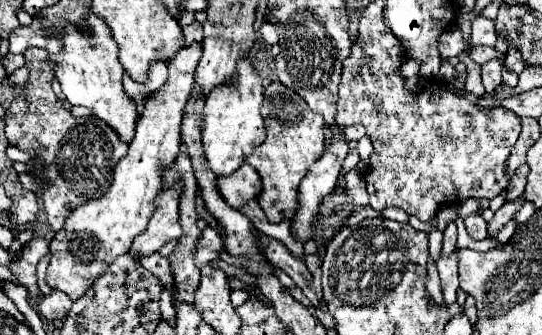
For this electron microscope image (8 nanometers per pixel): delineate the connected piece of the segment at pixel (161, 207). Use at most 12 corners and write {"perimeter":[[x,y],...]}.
{"perimeter":[[181,182],[161,192],[155,214],[129,254],[137,260],[181,236]]}

